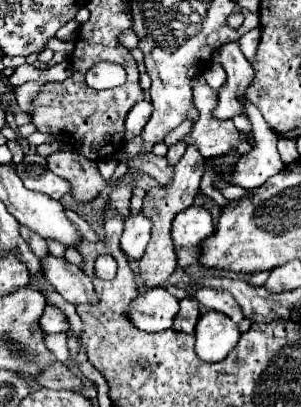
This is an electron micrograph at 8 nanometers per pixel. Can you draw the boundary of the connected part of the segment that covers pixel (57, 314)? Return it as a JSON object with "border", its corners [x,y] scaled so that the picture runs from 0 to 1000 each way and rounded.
{"border":[[[150,754],[136,779],[130,779],[130,808],[143,818],[203,818],[209,808],[223,808],[223,784],[216,774],[189,759],[189,754]]]}

